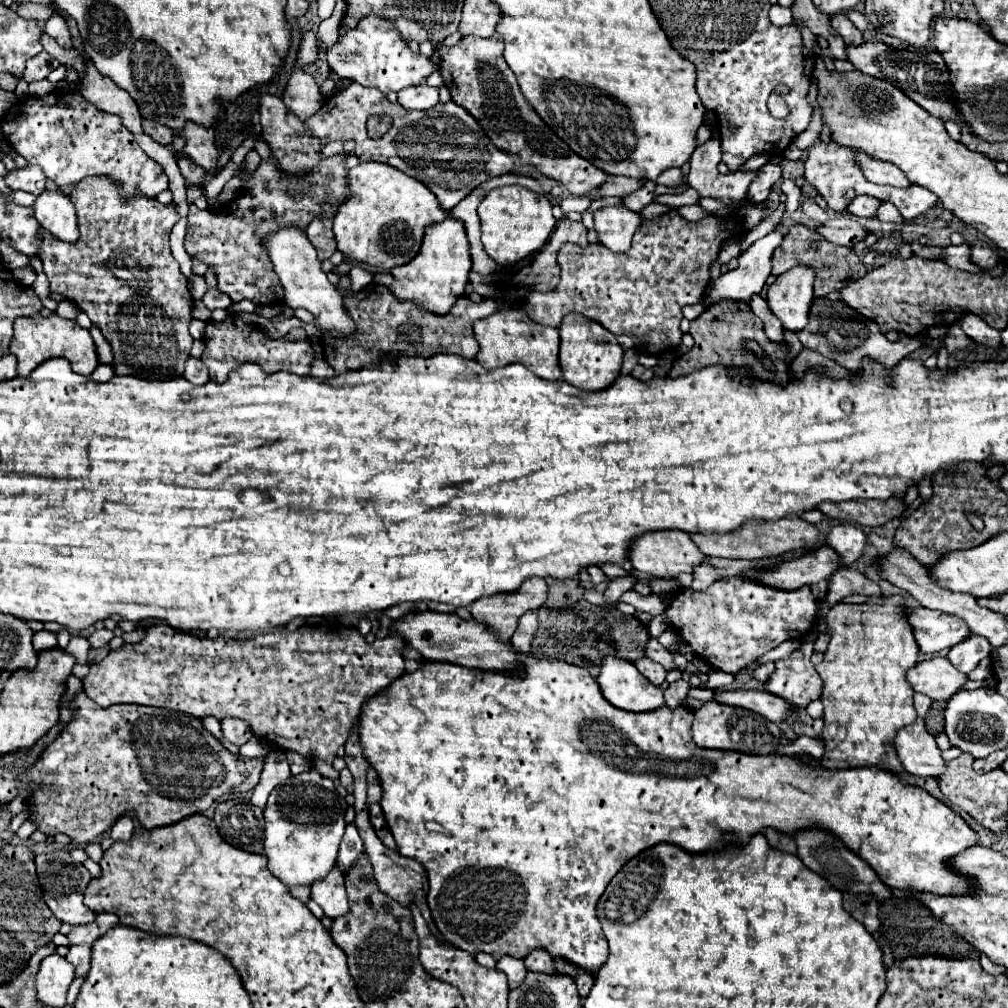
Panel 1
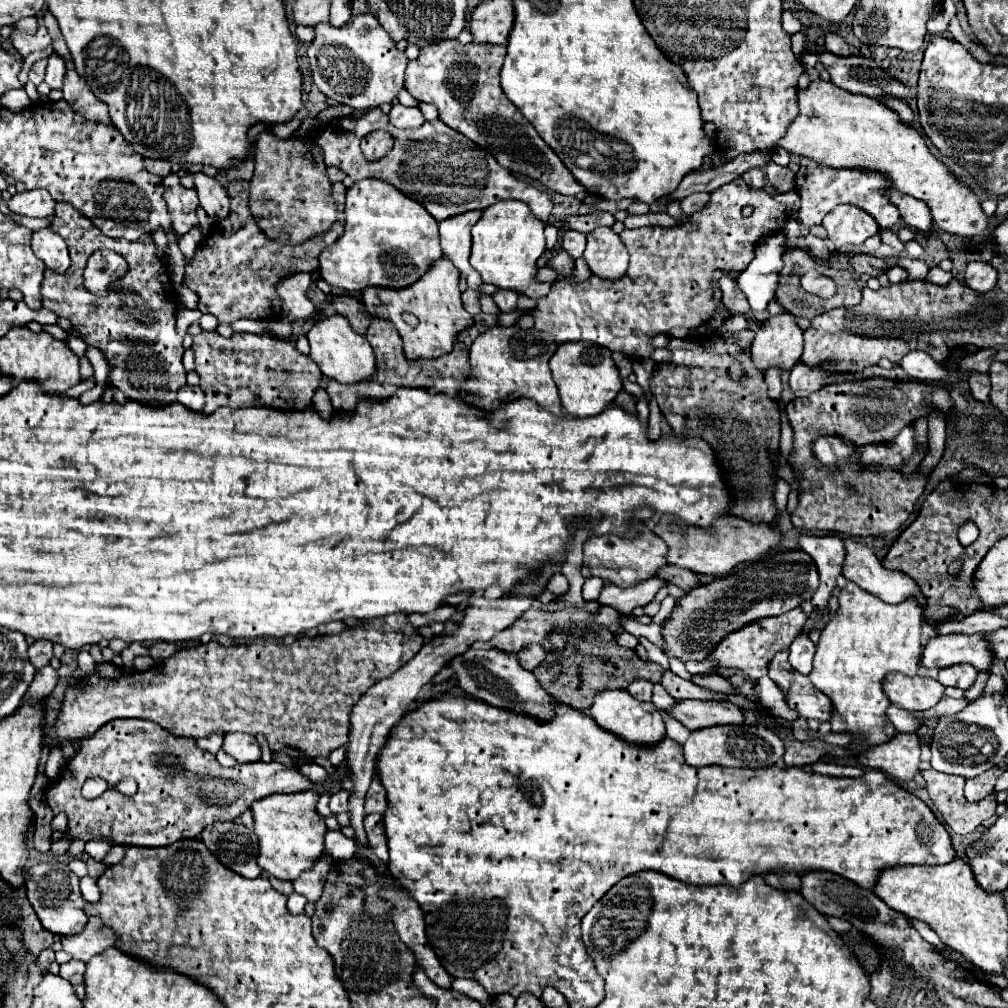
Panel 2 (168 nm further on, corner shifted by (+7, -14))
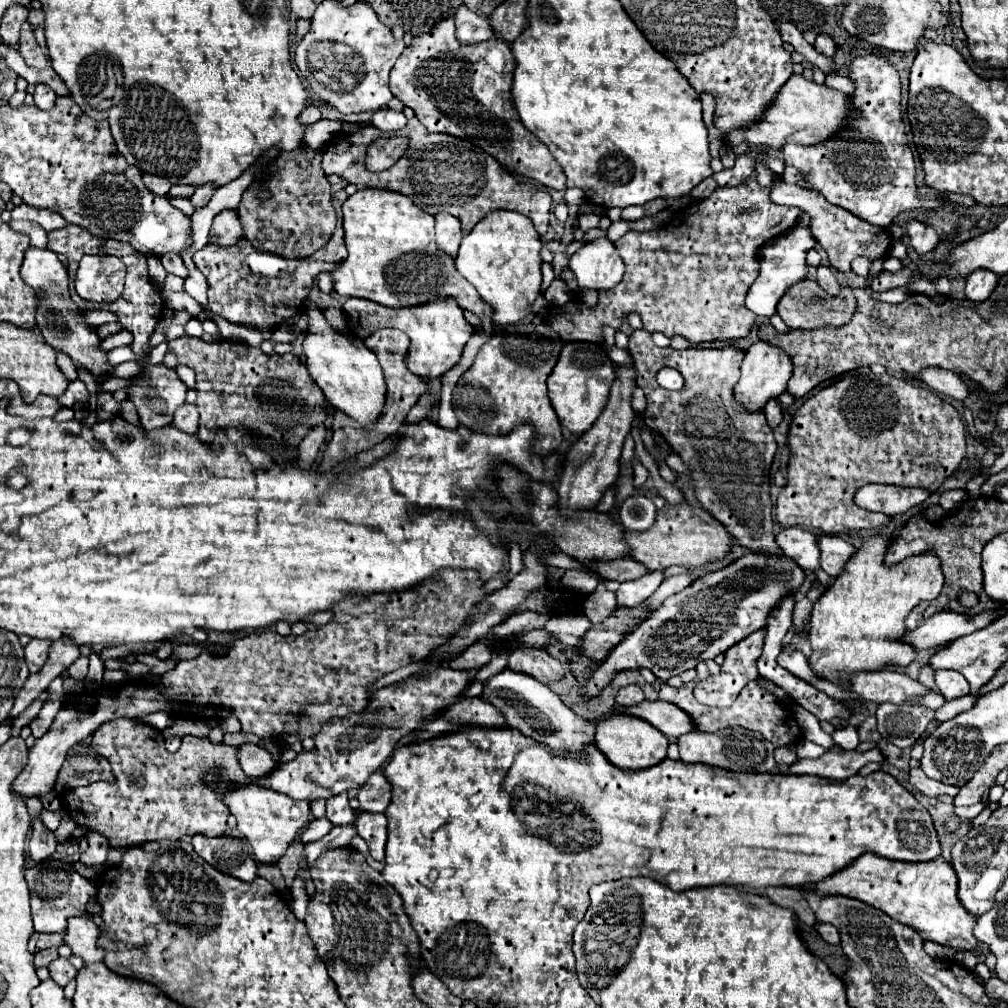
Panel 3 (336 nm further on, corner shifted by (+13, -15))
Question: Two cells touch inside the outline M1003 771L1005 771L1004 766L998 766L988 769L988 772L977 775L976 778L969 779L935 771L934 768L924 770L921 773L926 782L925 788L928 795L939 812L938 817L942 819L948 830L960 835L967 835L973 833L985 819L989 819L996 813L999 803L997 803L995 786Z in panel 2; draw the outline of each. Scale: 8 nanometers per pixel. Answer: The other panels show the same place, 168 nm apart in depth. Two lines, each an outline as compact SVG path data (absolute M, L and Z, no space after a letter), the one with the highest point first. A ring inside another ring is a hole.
M998 766L988 769L976 778L965 779L964 795L968 802L976 802L986 798L992 790L995 790L997 780L1002 772L1005 771L1004 766Z
M931 768L927 771L922 771L922 777L926 782L926 790L932 803L937 809L938 817L942 819L948 830L954 831L954 833L959 833L960 835L967 835L973 833L976 828L982 825L985 819L989 819L996 813L997 806L997 791L992 790L986 798L976 801L968 802L965 798L965 778L959 775L951 775L948 773L943 773L941 771L935 771Z

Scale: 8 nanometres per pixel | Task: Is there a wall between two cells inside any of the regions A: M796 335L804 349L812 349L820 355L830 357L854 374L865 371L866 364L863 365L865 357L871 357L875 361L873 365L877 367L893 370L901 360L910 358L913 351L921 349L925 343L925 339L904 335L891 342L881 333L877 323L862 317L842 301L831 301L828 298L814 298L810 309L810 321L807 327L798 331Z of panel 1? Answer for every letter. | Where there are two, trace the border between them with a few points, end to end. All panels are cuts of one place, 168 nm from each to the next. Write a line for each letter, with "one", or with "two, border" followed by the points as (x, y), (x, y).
A: one

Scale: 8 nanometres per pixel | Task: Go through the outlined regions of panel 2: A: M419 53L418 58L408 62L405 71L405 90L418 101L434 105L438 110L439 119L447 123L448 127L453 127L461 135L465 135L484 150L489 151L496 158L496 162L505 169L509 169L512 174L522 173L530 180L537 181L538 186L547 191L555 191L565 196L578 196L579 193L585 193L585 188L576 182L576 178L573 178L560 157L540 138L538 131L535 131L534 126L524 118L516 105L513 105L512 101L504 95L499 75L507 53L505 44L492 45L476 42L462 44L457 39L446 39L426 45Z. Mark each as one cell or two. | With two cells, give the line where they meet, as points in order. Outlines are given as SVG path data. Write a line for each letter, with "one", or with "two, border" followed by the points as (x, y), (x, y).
A: one

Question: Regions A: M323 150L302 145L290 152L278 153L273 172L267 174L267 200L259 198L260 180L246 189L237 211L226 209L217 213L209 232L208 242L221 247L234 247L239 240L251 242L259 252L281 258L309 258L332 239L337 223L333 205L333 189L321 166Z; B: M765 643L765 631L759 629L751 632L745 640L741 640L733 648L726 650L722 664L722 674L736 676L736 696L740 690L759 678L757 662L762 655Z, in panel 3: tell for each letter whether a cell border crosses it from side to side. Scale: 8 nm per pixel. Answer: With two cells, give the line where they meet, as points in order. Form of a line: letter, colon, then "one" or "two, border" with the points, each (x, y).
A: two, border (237, 211), (236, 215), (245, 238)
B: one

